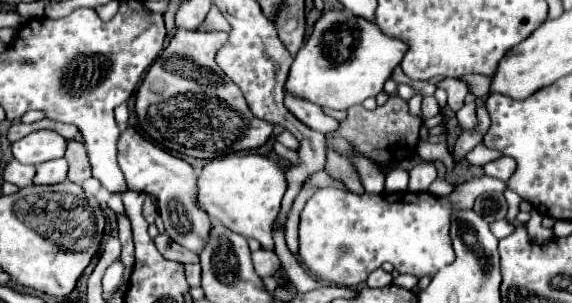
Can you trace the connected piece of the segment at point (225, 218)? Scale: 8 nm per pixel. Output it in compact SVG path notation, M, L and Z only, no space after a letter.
M256 152L230 154L214 158L202 168L202 174L198 176L196 204L210 216L212 222L220 222L244 238L256 238L264 250L272 250L272 224L280 212L284 190L286 178L276 162Z

